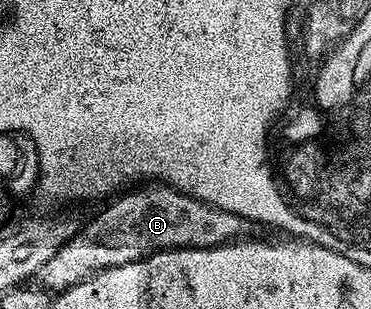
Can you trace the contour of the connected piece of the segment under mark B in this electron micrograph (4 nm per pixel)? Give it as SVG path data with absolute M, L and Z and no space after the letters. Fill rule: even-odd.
M160 181L125 190L104 206L108 205L88 224L84 223L54 253L54 257L42 265L34 276L39 286L49 292L59 293L86 281L107 267L145 259L156 251L169 251L175 247L220 247L223 243L237 242L241 236L251 236L254 230L252 220L244 219L238 213L230 213L226 209L212 207L209 203Z

